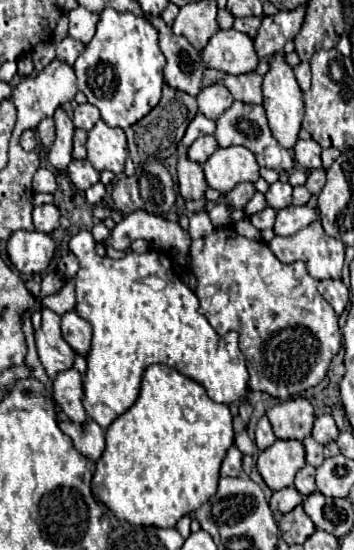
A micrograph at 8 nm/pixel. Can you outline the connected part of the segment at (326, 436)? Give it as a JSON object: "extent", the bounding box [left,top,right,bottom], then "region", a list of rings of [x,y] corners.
{"extent":[312,414,338,446],"region":[[[324,414],[320,418],[316,418],[316,424],[314,424],[314,430],[312,430],[312,436],[318,444],[326,446],[328,442],[336,440],[338,438],[338,428],[336,428],[336,422],[330,414]]]}

